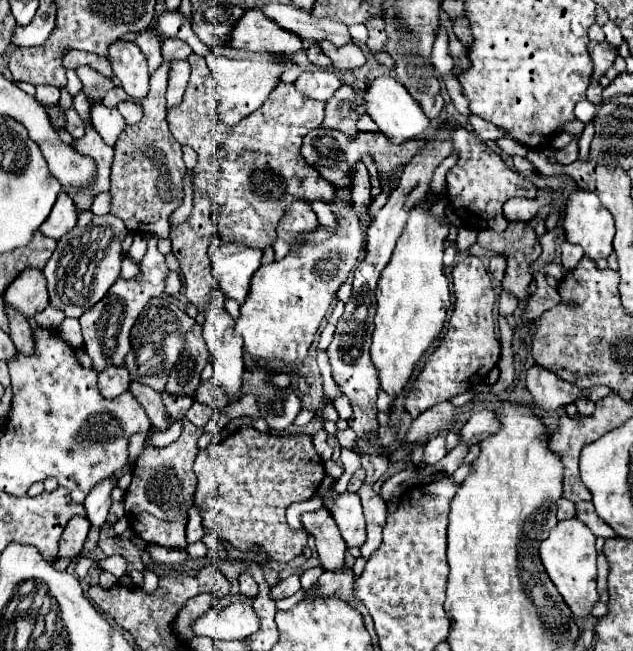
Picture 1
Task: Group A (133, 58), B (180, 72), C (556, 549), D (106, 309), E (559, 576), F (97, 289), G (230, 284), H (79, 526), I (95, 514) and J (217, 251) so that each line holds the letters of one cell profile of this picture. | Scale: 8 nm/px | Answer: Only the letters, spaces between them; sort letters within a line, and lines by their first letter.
A
B
C E
D
F
G J
H
I

